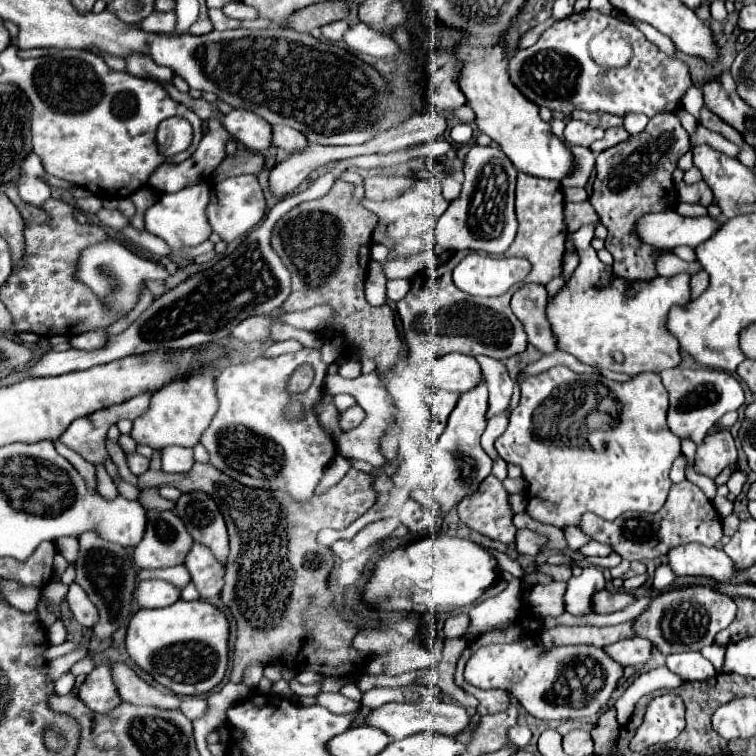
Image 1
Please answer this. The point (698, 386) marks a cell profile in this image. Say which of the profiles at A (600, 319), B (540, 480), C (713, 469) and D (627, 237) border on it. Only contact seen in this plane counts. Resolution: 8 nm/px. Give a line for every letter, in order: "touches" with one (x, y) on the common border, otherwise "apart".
A: touches (668, 368)
B: touches (667, 408)
C: touches (705, 437)
D: apart

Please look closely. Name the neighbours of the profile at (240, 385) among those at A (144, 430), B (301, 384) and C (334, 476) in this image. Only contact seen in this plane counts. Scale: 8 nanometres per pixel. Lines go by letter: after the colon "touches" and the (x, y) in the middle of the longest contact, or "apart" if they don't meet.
A: touches (215, 411)
B: touches (298, 392)
C: touches (323, 473)

